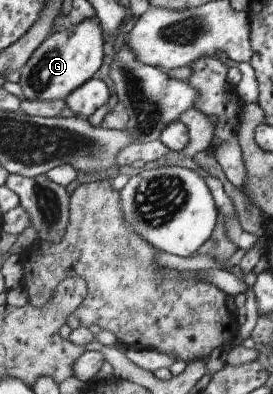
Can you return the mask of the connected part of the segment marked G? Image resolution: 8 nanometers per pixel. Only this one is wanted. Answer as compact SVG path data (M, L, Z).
M96 17L82 20L76 25L50 33L36 47L28 61L19 69L18 85L23 99L28 101L64 100L76 87L86 83L98 71L102 61L102 31Z

